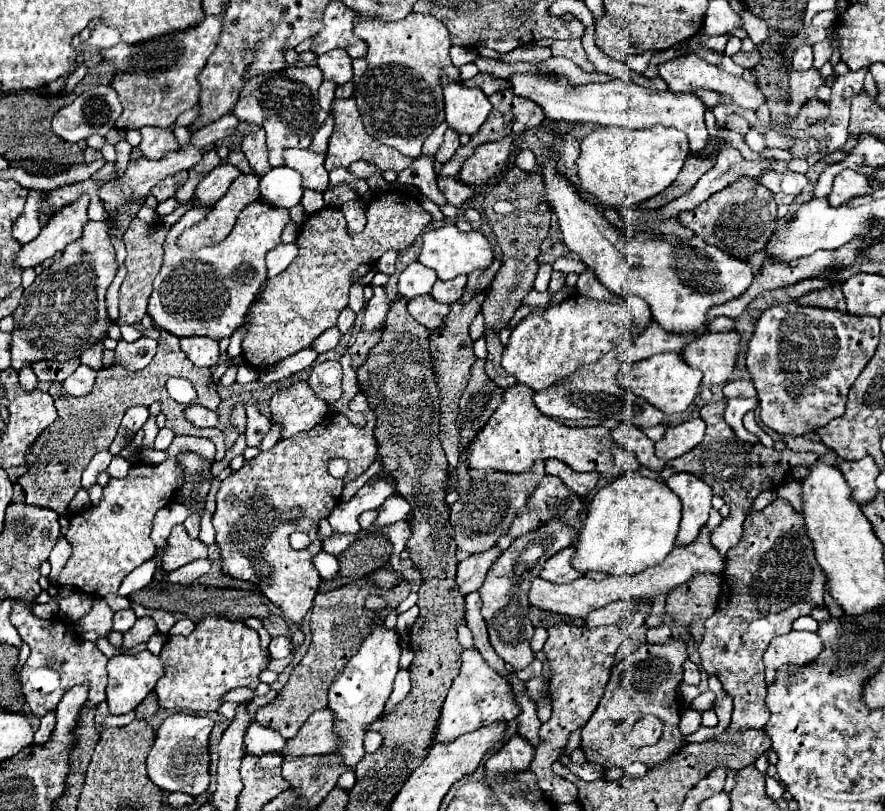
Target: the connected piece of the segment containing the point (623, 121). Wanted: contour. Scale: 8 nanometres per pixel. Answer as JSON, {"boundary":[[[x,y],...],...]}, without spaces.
{"boundary":[[[521,72],[521,74],[513,74],[507,78],[507,82],[511,82],[511,90],[517,96],[529,98],[533,102],[537,102],[545,116],[549,120],[577,120],[577,122],[593,122],[599,126],[625,126],[625,128],[651,128],[651,126],[667,126],[667,128],[677,128],[683,130],[689,138],[689,148],[693,154],[697,154],[699,150],[703,150],[703,146],[707,144],[707,128],[705,128],[705,106],[703,102],[695,96],[695,94],[673,94],[673,92],[655,92],[643,86],[637,86],[633,82],[623,82],[623,80],[609,80],[605,84],[583,84],[583,86],[571,86],[563,76],[555,76],[555,74],[545,74],[545,72]]]}

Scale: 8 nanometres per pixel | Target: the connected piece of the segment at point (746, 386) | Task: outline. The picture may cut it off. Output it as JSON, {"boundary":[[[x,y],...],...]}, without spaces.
{"boundary":[[[735,378],[735,380],[729,380],[723,388],[723,394],[725,398],[737,398],[737,396],[743,396],[743,398],[751,398],[751,396],[757,396],[755,388],[753,388],[753,382],[749,378]]]}

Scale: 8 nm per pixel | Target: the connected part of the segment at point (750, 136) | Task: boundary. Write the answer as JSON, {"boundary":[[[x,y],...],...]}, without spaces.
{"boundary":[[[757,130],[747,132],[747,134],[745,134],[745,142],[747,142],[747,146],[749,146],[753,152],[763,152],[763,150],[765,150],[765,138],[763,138],[763,134],[757,132]]]}

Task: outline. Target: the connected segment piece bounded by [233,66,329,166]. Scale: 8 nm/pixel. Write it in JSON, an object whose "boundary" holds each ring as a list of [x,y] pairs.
{"boundary":[[[317,66],[283,68],[281,72],[267,72],[255,76],[255,80],[245,86],[241,100],[235,104],[233,114],[243,122],[253,122],[267,132],[267,150],[271,166],[285,166],[283,150],[287,148],[307,148],[313,134],[327,120],[327,112],[321,110],[317,102],[317,88],[323,82],[323,74]]]}

